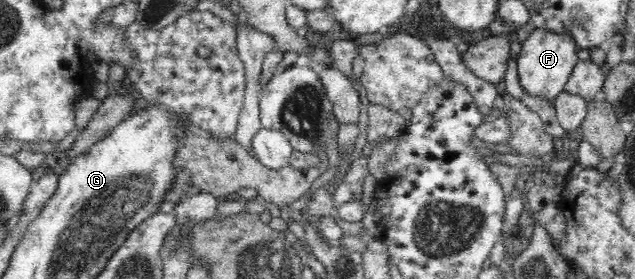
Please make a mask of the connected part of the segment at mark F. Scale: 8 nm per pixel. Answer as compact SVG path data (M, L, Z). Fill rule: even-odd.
M535 27L522 43L522 49L516 59L517 75L523 88L531 95L554 100L559 93L566 91L567 81L571 79L570 75L575 71L575 65L580 61L579 49L573 32L567 30L556 32Z

